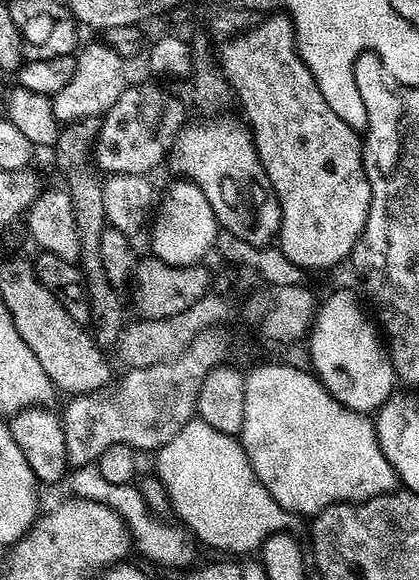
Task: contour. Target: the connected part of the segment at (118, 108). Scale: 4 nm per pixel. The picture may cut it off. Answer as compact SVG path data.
M154 83L125 87L104 119L108 125L103 126L94 143L92 162L99 172L107 176L124 173L149 176L150 171L167 162L170 152L174 150L176 137L188 123L185 105L172 92Z

